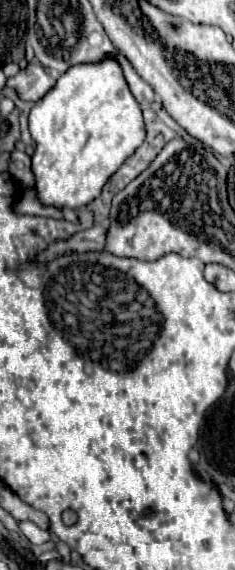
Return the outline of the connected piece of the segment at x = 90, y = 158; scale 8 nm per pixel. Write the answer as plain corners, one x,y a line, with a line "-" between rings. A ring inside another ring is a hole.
107,58
97,64
77,64
59,76
55,88
47,92
29,112
29,132
35,142
35,154
31,156
31,170
35,176
37,200
43,206
57,208
81,208
93,202
109,176
141,146
145,140
143,116
137,100
133,98
121,66

